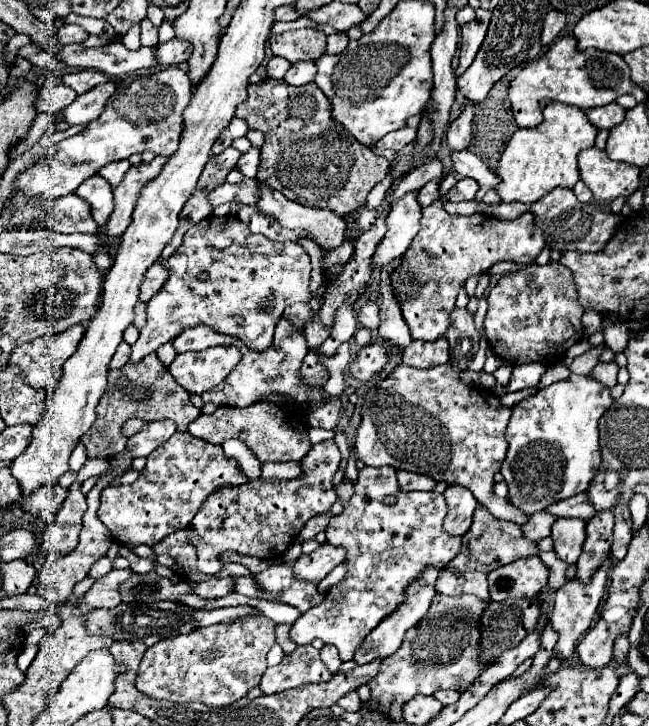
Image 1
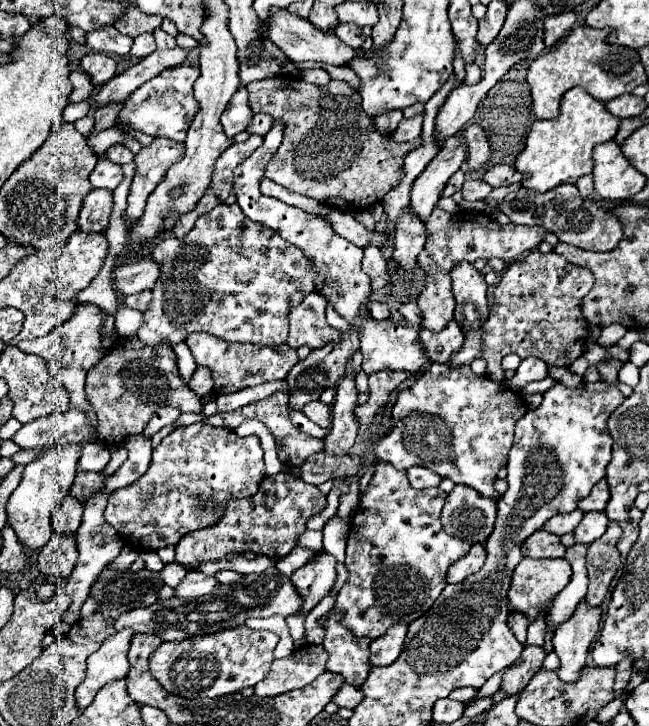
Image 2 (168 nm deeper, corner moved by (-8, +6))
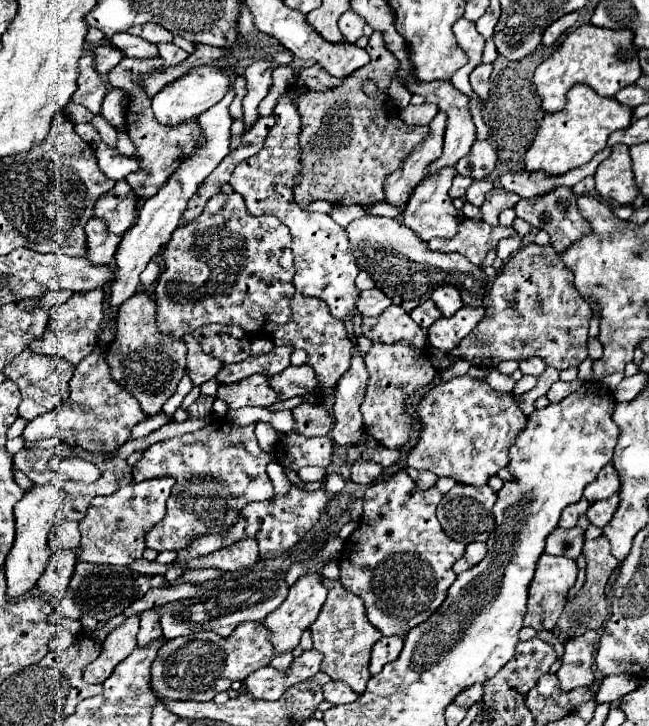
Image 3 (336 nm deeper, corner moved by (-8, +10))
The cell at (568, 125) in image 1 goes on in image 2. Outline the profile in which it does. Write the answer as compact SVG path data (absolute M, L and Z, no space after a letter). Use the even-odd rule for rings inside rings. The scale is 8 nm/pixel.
M571 88L561 100L561 112L553 120L535 120L525 150L517 156L515 168L525 176L523 186L535 192L547 192L561 184L575 184L581 176L593 172L591 152L595 144L609 142L619 130L619 118L607 112L603 102L591 98L583 88Z

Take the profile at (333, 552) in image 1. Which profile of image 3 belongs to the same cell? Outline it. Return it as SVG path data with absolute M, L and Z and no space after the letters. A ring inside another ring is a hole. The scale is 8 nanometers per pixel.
M303 574L289 588L287 598L277 608L277 612L273 612L271 616L267 616L267 620L263 620L263 624L271 630L271 642L275 646L275 654L285 652L285 650L293 650L299 644L299 638L301 638L303 630L307 630L315 622L325 598L327 598L327 588L321 582L321 574Z

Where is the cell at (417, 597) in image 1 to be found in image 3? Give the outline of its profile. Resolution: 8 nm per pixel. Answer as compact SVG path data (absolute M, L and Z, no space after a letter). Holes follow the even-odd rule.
M383 636L379 642L375 642L371 652L371 674L377 674L383 670L383 666L399 656L403 648L401 636Z

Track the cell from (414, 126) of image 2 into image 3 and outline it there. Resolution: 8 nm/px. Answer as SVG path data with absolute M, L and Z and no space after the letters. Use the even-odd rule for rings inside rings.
M425 102L425 104L421 104L421 106L413 106L413 104L409 104L409 106L405 106L403 110L399 110L399 118L407 124L407 126L427 126L431 120L433 120L433 116L437 114L437 106L435 104L429 104L429 102Z

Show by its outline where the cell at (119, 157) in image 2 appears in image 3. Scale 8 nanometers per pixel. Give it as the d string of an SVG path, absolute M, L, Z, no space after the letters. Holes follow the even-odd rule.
M95 116L93 120L91 120L91 124L97 128L97 132L101 134L101 140L107 144L107 146L111 146L111 148L115 148L115 144L117 144L117 130L113 128L113 126L109 126L101 116Z

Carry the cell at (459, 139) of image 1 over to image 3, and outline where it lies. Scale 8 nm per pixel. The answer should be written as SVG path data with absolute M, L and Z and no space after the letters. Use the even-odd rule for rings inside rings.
M475 140L469 154L457 162L457 172L461 176L469 176L473 180L485 178L495 170L497 152L489 144L489 140Z

